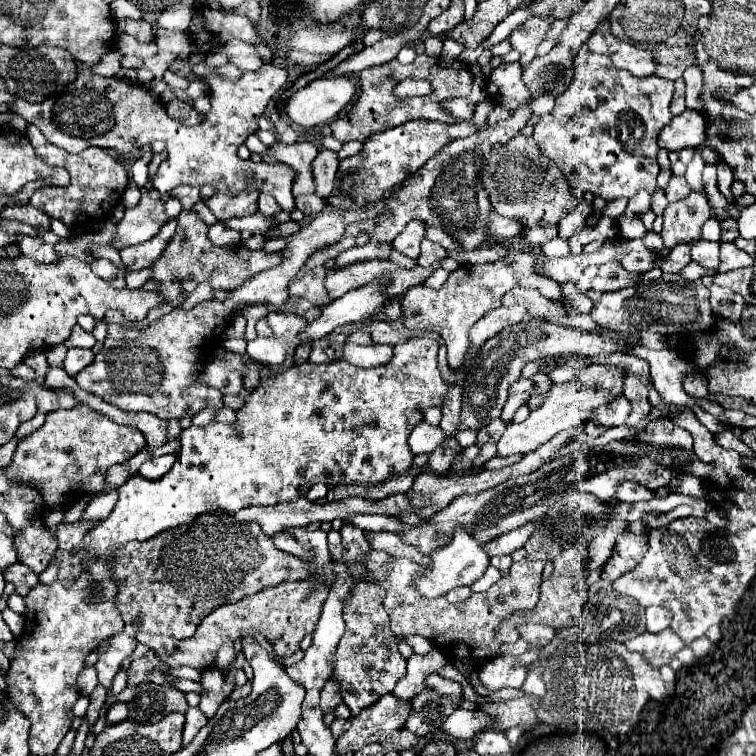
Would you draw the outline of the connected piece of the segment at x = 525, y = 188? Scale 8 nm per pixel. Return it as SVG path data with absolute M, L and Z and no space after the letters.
M523 134L515 136L503 146L493 148L489 164L483 172L483 184L491 198L493 210L505 218L521 220L527 228L559 224L559 220L577 206L577 198L571 194L565 174L553 160L541 154L533 138Z

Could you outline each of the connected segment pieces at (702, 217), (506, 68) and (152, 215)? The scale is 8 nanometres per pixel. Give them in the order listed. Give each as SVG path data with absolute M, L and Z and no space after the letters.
M691 192L689 198L673 202L663 212L661 238L665 250L673 250L677 244L693 246L701 240L701 226L713 216L705 194Z
M509 62L509 64L501 64L499 68L495 68L485 82L489 102L499 104L499 106L507 108L509 112L513 112L521 104L529 102L531 92L523 84L521 72L523 70L521 70L519 62Z
M141 188L141 200L135 208L125 212L125 220L119 224L113 246L125 248L131 244L141 244L159 234L161 226L167 222L165 204L149 198L147 188Z

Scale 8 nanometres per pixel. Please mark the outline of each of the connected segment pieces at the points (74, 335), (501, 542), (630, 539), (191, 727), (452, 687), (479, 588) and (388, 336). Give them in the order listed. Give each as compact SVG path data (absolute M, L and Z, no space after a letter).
M75 324L73 328L71 328L71 336L63 342L67 348L93 348L93 344L95 344L95 338L93 338L93 334L89 334L89 332L85 332L79 324Z
M527 522L521 528L517 528L513 532L507 532L507 534L501 534L495 540L491 540L489 544L485 544L485 550L487 550L489 558L491 556L509 556L517 548L523 548L525 542L529 540L529 536L533 534L533 528L535 528L535 524Z
M621 534L617 538L617 546L615 546L615 552L613 556L609 558L607 566L605 566L605 572L603 572L603 580L615 580L619 578L621 574L633 570L641 558L647 554L647 536L637 536L637 534Z
M191 708L185 716L187 720L185 720L185 730L183 730L183 746L187 746L195 738L197 730L201 730L201 726L205 726L207 722L207 716L199 708Z
M439 674L427 678L427 688L433 690L433 692L437 692L439 696L447 696L455 708L459 708L461 702L463 702L461 684L459 682L453 682L453 680L447 680L447 678L439 676Z
M489 566L487 572L485 572L485 574L471 586L471 590L473 590L473 592L485 592L485 590L489 590L499 578L501 578L501 572L499 572L497 568Z
M369 320L367 328L369 328L367 332L371 334L375 344L391 344L391 346L395 346L397 342L405 340L401 334L397 334L393 330L393 326L389 322L383 322L383 320Z

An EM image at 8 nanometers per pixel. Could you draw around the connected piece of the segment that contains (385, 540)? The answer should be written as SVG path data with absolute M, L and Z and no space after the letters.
M385 530L365 532L365 538L369 540L369 544L371 544L373 550L383 550L383 552L387 552L389 556L407 558L407 560L417 562L417 564L423 564L423 566L429 564L429 556L423 556L423 554L419 554L417 550L413 550L413 546L403 544L403 542L399 540L399 536L393 534L393 532L385 532Z

